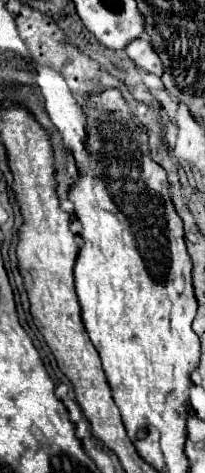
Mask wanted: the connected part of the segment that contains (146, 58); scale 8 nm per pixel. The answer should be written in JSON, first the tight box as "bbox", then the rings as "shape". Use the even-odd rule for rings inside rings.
{"bbox":[126,37,162,75],"shape":[[[138,37],[138,39],[130,41],[126,45],[126,53],[136,63],[136,67],[140,67],[140,69],[144,69],[148,73],[154,73],[154,75],[162,73],[162,61],[158,59],[156,51],[150,47],[148,39]]]}

